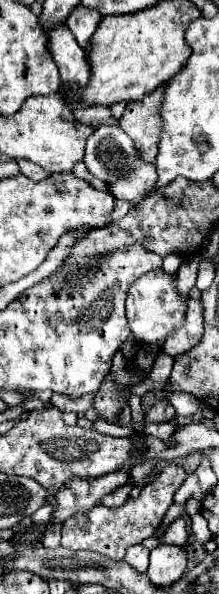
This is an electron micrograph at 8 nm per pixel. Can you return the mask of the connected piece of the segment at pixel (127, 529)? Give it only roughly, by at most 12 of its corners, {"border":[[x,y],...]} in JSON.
{"border":[[169,463],[137,499],[63,523],[61,545],[123,561],[157,535],[185,469]]}

